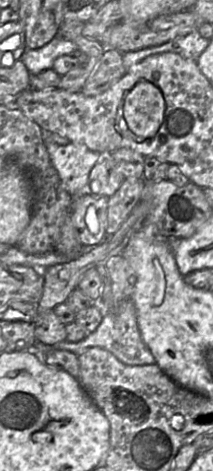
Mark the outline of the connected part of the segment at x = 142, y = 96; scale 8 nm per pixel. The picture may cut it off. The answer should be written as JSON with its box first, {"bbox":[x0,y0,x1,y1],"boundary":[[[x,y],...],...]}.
{"bbox":[123,81,164,139],"boundary":[[[146,81],[137,83],[124,100],[123,115],[129,130],[144,139],[151,139],[157,133],[164,112],[162,92]]]}

